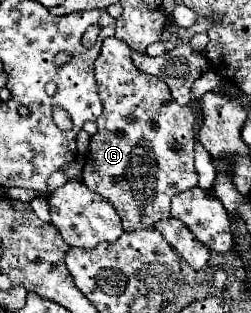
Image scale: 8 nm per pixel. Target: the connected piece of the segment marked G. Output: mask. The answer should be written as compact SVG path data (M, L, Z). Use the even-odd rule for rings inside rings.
M107 37L103 41L101 55L95 61L95 77L103 113L95 121L97 133L91 137L89 155L83 165L83 183L115 207L125 231L153 229L155 221L169 217L173 195L197 187L197 173L193 167L195 115L187 105L175 103L169 87L159 77L147 77L147 73L139 71L131 59L129 45L117 37Z

